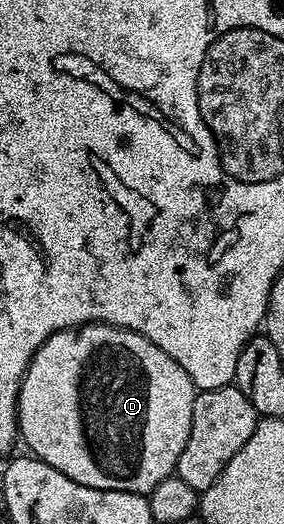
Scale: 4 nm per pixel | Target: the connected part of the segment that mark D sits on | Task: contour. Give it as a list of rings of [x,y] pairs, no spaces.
[[[83,323],[80,327],[65,327],[63,331],[54,331],[46,338],[40,346],[34,350],[34,355],[30,359],[22,384],[18,390],[18,434],[21,442],[26,442],[26,447],[31,456],[41,459],[43,463],[52,465],[64,477],[76,481],[80,485],[88,485],[92,489],[101,491],[131,491],[137,495],[146,495],[160,481],[171,478],[175,474],[180,453],[184,453],[184,445],[188,445],[188,433],[192,429],[192,405],[196,388],[193,381],[148,337],[144,337],[135,331],[129,331],[123,327],[113,327],[107,323]]]

